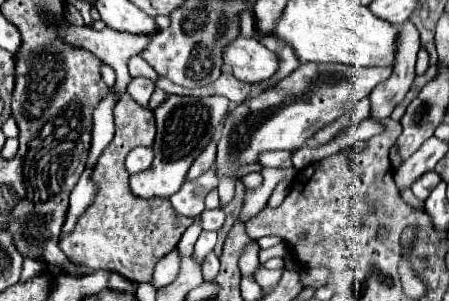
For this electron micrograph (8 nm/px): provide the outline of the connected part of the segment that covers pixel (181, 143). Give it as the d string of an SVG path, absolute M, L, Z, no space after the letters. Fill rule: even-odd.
M168 95L166 101L162 101L156 109L154 109L154 117L156 117L156 139L154 139L154 155L156 161L152 167L148 167L142 173L130 175L130 189L136 197L170 197L174 195L180 185L186 179L186 173L190 169L190 165L194 163L194 159L204 151L204 147L212 141L212 135L216 133L216 127L222 123L222 119L226 117L226 109L228 109L230 101L222 95L212 95L212 97L182 97L182 95Z

